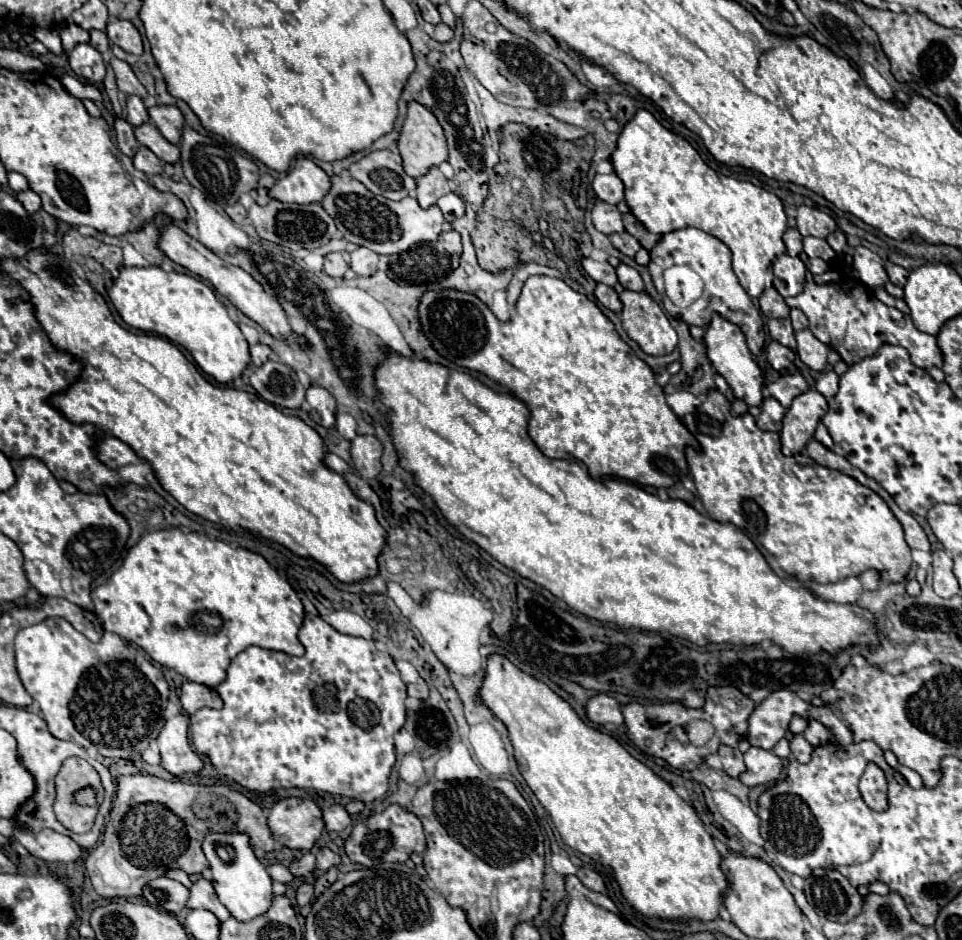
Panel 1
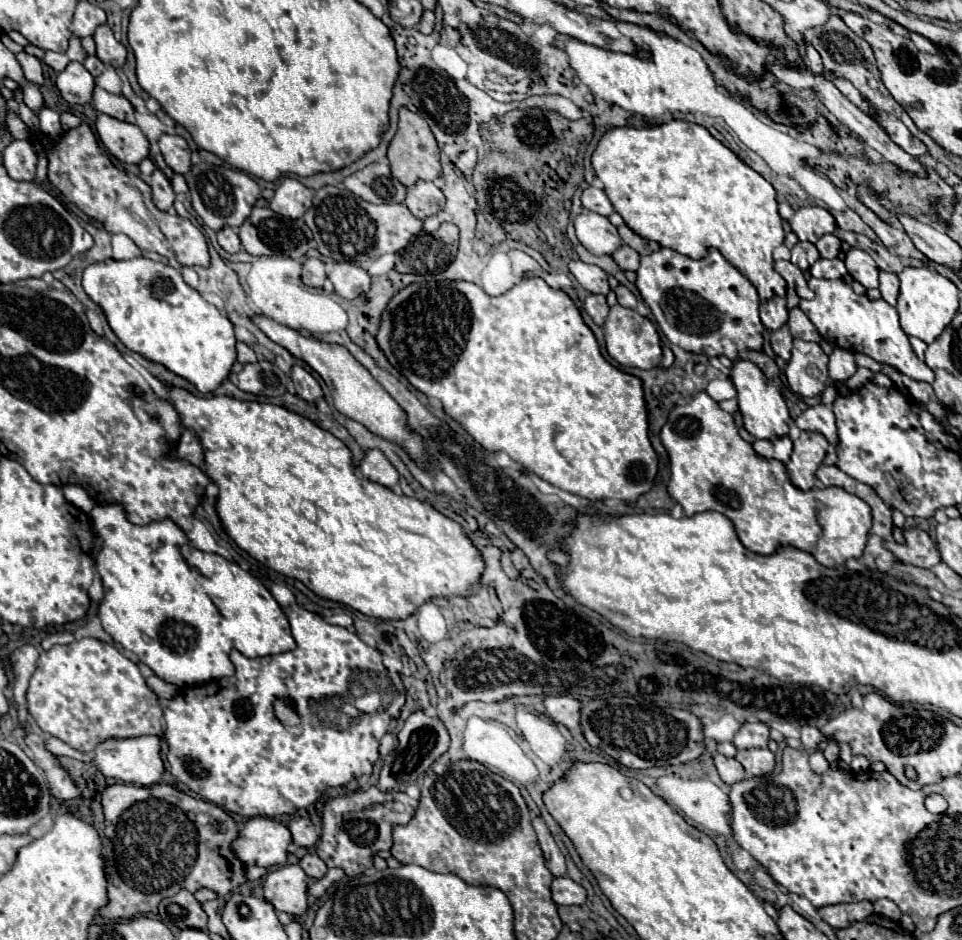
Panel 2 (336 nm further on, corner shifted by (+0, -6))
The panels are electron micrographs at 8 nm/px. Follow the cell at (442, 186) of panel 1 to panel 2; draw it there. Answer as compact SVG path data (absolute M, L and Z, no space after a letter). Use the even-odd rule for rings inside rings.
M418 181L408 189L404 203L414 217L426 219L430 215L436 215L444 207L446 195L432 181Z

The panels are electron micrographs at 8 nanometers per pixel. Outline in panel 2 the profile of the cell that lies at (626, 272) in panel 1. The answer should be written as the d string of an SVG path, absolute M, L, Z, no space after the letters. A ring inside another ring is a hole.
M618 285L616 289L616 297L618 297L618 303L620 305L624 305L624 307L630 307L630 309L636 309L636 305L638 305L638 299L636 299L636 295L628 289L628 287L624 287L624 285Z

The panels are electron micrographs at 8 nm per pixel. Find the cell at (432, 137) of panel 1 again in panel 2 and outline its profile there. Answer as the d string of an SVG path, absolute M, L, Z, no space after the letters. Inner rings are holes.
M402 107L400 109L400 121L398 121L398 131L388 147L388 159L390 159L390 167L392 167L392 175L406 187L412 187L418 179L424 181L434 181L436 177L442 175L442 167L440 167L440 149L438 143L428 127L428 123L418 115L412 113L410 109Z

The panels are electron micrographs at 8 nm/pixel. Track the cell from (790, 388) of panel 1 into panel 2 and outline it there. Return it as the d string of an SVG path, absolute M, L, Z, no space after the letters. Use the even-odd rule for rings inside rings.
M814 405L802 411L796 417L796 425L804 431L818 431L822 433L832 445L836 445L836 425L834 425L834 413L826 405Z

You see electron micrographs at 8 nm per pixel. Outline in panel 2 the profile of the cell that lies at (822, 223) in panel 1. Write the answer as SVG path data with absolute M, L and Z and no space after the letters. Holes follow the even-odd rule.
M810 205L810 207L800 207L794 213L794 217L790 219L790 227L800 241L816 243L822 235L834 233L836 221L830 215L830 211Z

